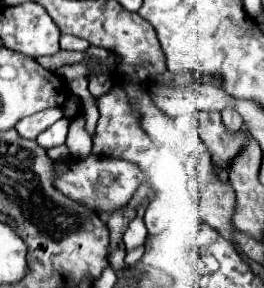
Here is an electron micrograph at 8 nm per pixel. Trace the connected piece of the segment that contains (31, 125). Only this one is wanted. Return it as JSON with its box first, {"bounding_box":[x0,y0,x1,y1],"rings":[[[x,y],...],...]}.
{"bounding_box":[16,108,64,140],"rings":[[[48,108],[44,112],[38,112],[34,116],[26,116],[22,118],[18,124],[16,124],[16,130],[22,138],[28,138],[28,140],[36,140],[36,136],[40,132],[44,132],[46,128],[50,128],[56,120],[60,120],[64,114],[60,108]]]}

